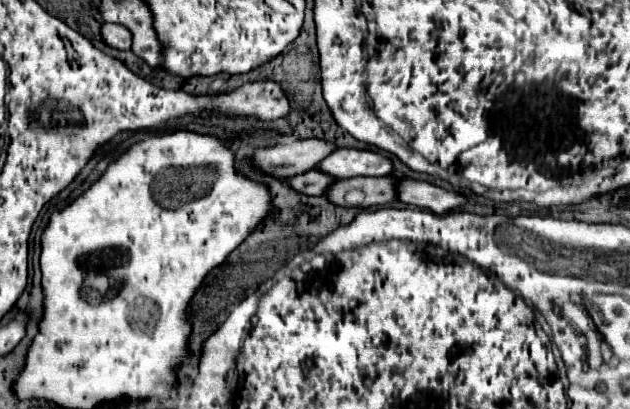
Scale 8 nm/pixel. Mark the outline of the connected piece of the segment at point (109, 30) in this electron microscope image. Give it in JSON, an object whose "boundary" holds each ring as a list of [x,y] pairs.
{"boundary":[[[103,24],[101,26],[101,40],[111,46],[111,48],[117,48],[117,50],[129,50],[129,34],[123,26],[117,26],[117,24]]]}

